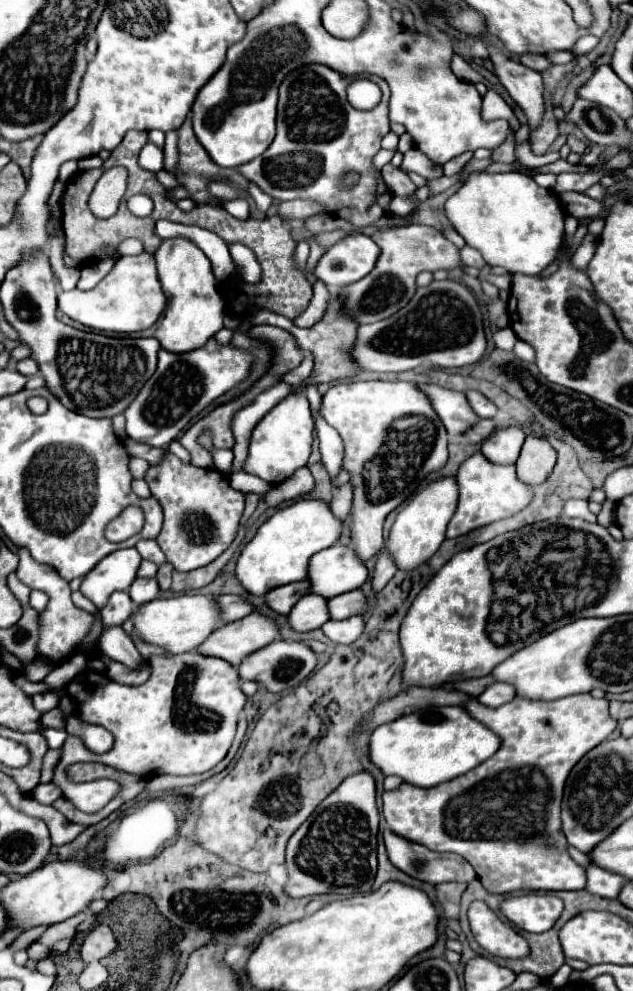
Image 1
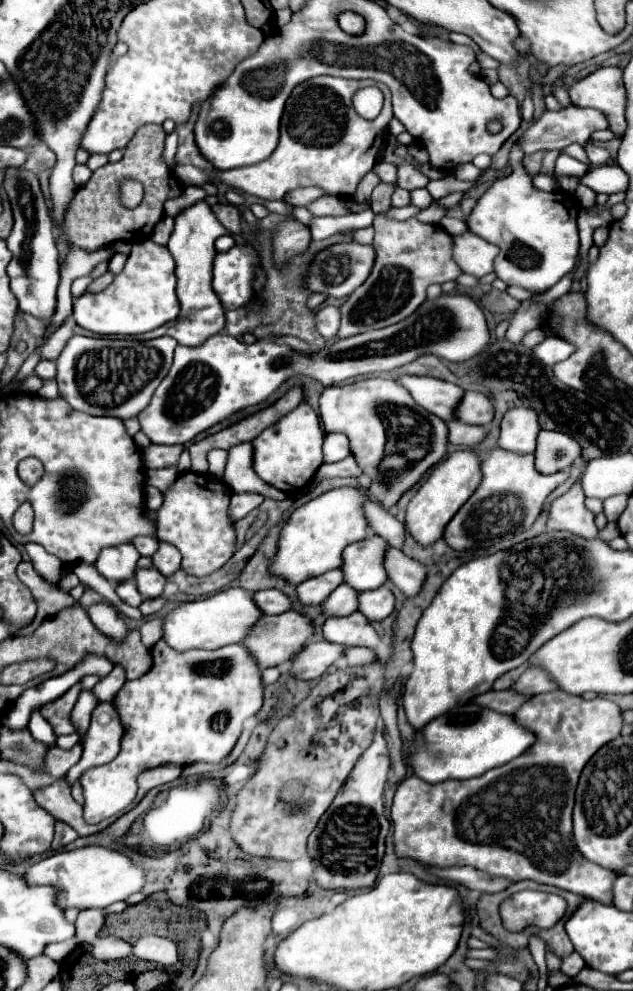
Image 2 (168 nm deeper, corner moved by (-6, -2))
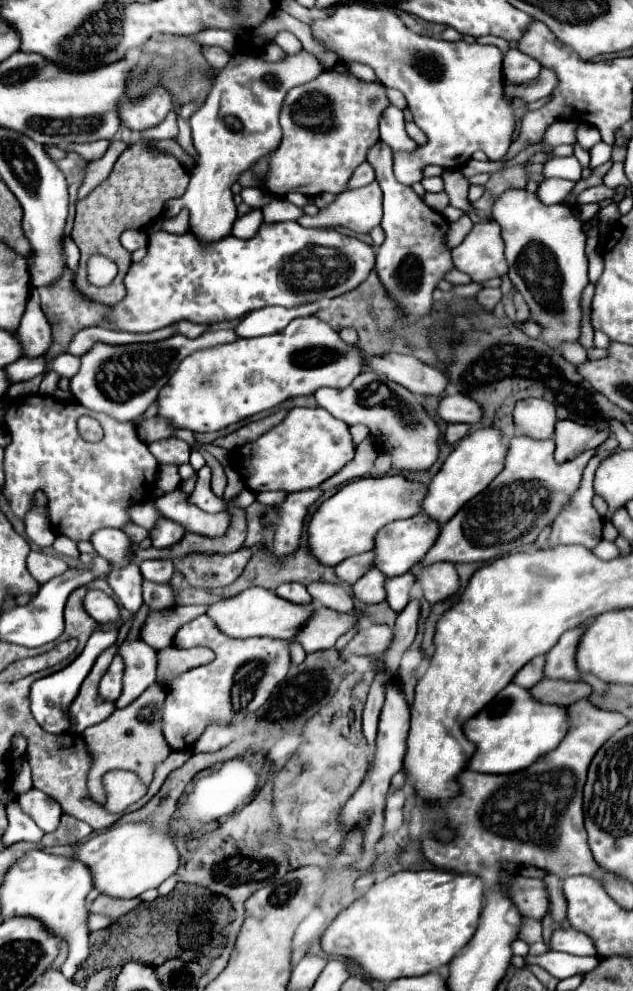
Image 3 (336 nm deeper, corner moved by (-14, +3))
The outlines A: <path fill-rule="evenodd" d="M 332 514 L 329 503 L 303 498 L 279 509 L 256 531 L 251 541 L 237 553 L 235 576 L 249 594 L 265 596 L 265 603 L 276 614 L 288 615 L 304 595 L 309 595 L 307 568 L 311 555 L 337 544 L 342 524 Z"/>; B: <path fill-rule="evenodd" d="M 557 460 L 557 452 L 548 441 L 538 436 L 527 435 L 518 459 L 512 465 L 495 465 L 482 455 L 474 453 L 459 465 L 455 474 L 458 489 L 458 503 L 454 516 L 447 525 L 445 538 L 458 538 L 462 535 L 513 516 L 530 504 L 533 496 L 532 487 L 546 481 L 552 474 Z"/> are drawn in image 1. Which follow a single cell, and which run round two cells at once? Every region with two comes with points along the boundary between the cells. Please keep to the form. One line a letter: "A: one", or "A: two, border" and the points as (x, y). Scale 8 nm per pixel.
A: two, border (306, 580), (282, 584), (272, 588), (265, 596)
B: two, border (515, 464), (516, 476), (530, 488)

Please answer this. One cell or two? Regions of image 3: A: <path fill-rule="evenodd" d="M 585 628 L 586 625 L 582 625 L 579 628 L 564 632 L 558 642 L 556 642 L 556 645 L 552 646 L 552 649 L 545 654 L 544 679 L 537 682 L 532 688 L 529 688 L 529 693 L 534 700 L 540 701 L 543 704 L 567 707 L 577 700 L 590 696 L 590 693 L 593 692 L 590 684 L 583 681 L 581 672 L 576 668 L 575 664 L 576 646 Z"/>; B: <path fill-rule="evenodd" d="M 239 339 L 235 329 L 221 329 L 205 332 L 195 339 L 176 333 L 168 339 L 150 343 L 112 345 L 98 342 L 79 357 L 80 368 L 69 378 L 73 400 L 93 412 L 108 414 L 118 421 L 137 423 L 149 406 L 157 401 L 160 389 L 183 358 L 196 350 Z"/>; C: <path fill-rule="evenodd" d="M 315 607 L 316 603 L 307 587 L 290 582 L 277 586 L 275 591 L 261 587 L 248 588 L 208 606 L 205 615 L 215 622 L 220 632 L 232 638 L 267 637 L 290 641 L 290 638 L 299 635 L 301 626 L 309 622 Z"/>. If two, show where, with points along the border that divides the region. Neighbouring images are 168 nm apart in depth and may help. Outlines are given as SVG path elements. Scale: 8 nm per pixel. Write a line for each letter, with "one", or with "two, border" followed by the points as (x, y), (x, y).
A: two, border (544, 678), (563, 679), (582, 681)
B: one
C: two, border (275, 591), (279, 597), (293, 603), (304, 604), (313, 602)

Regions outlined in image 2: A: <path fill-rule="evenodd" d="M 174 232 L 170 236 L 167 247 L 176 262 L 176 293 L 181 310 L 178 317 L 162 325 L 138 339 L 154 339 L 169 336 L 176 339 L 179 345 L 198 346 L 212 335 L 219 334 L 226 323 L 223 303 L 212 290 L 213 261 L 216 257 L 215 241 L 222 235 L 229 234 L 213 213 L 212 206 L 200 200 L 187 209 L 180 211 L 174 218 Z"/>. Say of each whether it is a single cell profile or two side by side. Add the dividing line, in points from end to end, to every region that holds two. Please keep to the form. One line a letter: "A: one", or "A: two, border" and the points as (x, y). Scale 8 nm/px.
A: one

